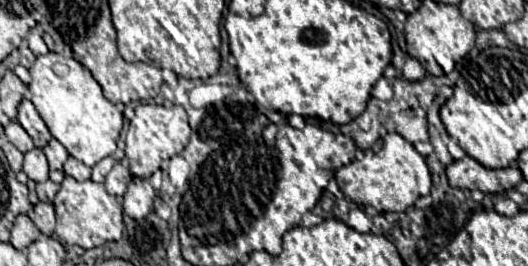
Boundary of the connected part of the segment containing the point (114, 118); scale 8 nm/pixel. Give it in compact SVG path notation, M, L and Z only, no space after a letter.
M50 52L36 58L36 64L30 68L30 76L32 82L28 88L32 104L38 114L42 114L50 134L70 152L70 156L78 158L86 166L94 166L116 152L124 116L116 104L104 98L100 84L80 62Z

